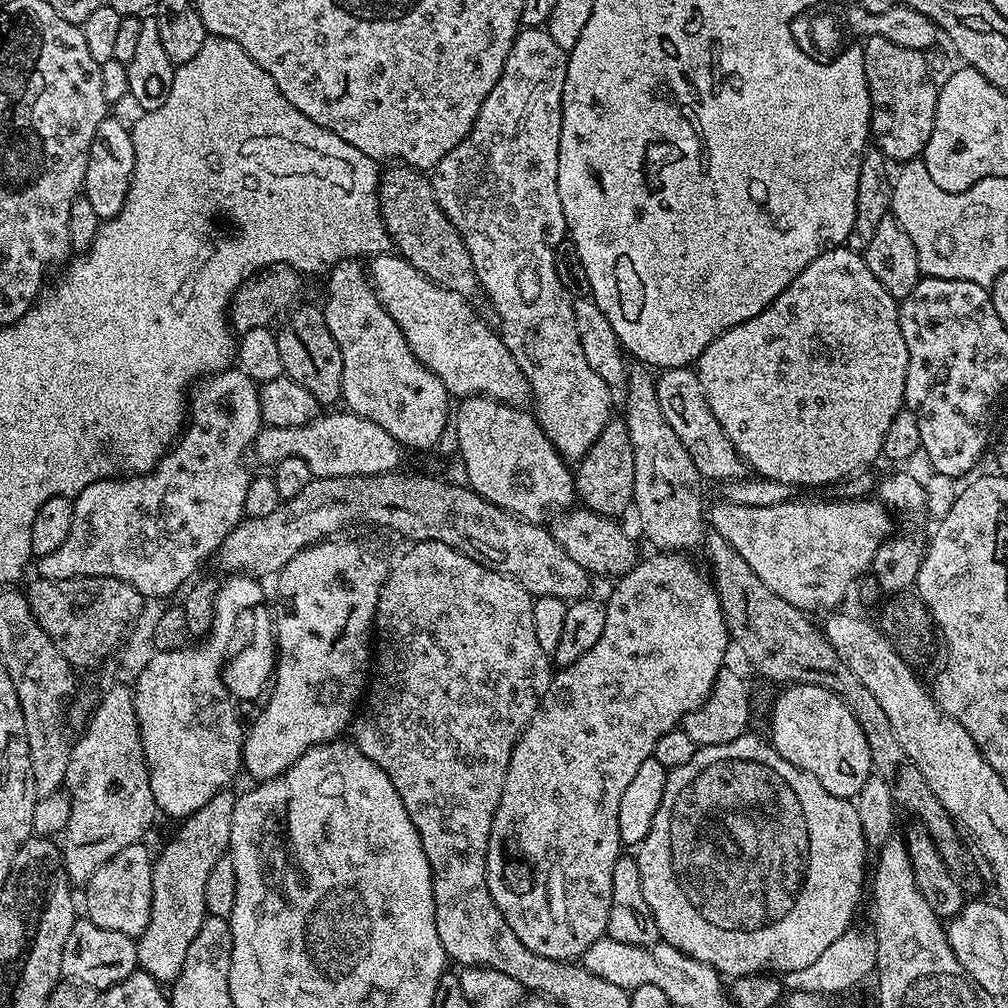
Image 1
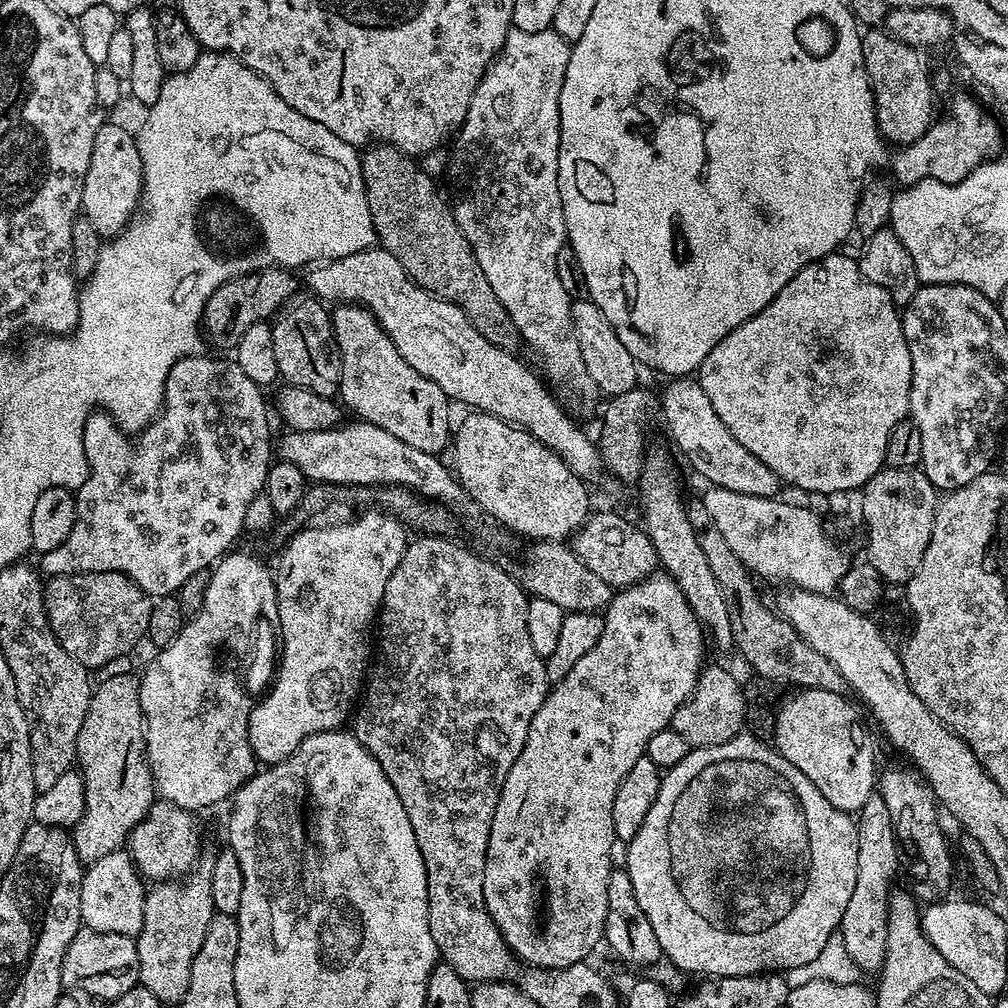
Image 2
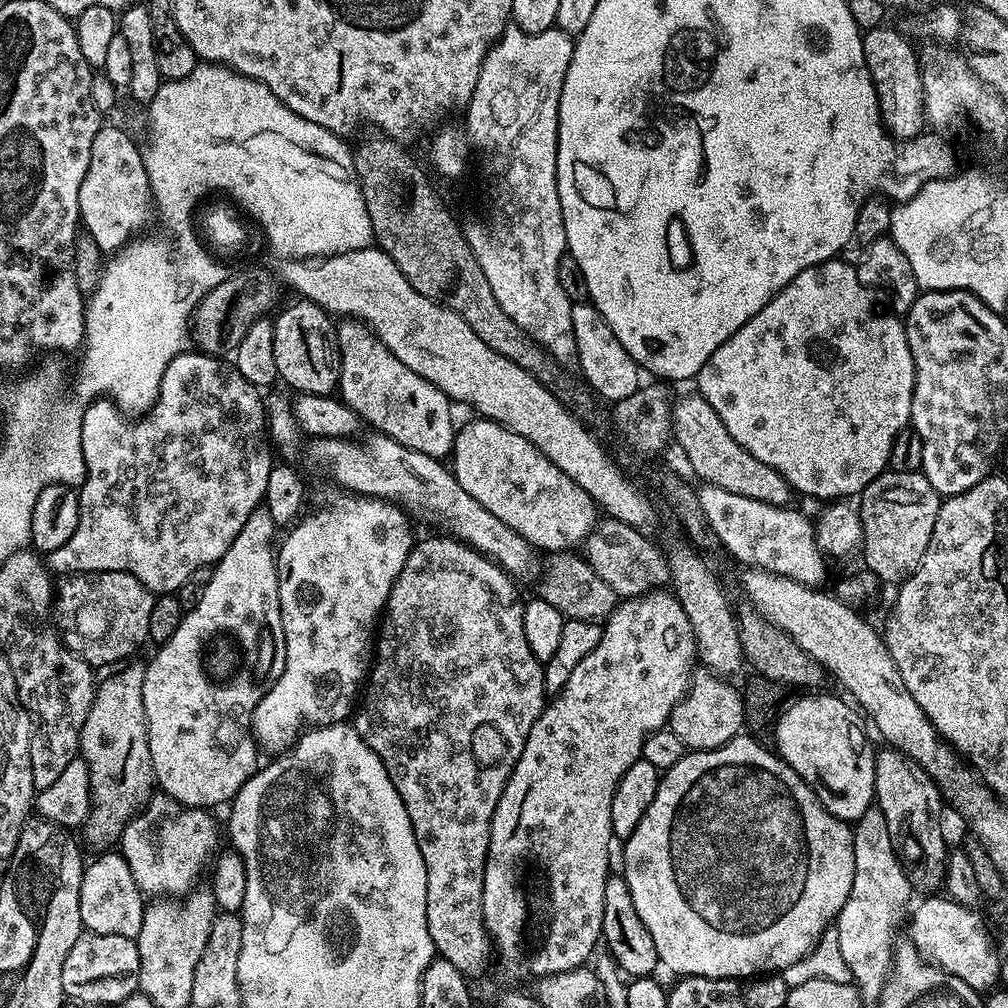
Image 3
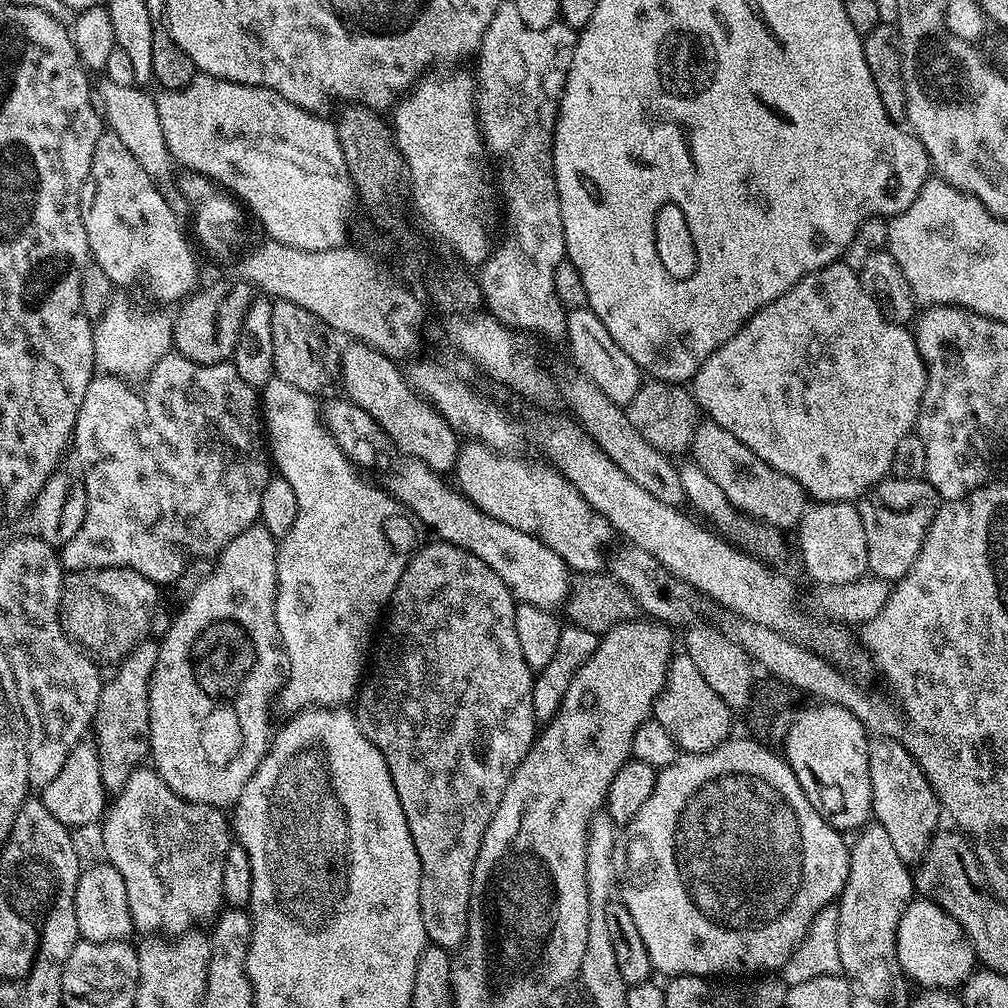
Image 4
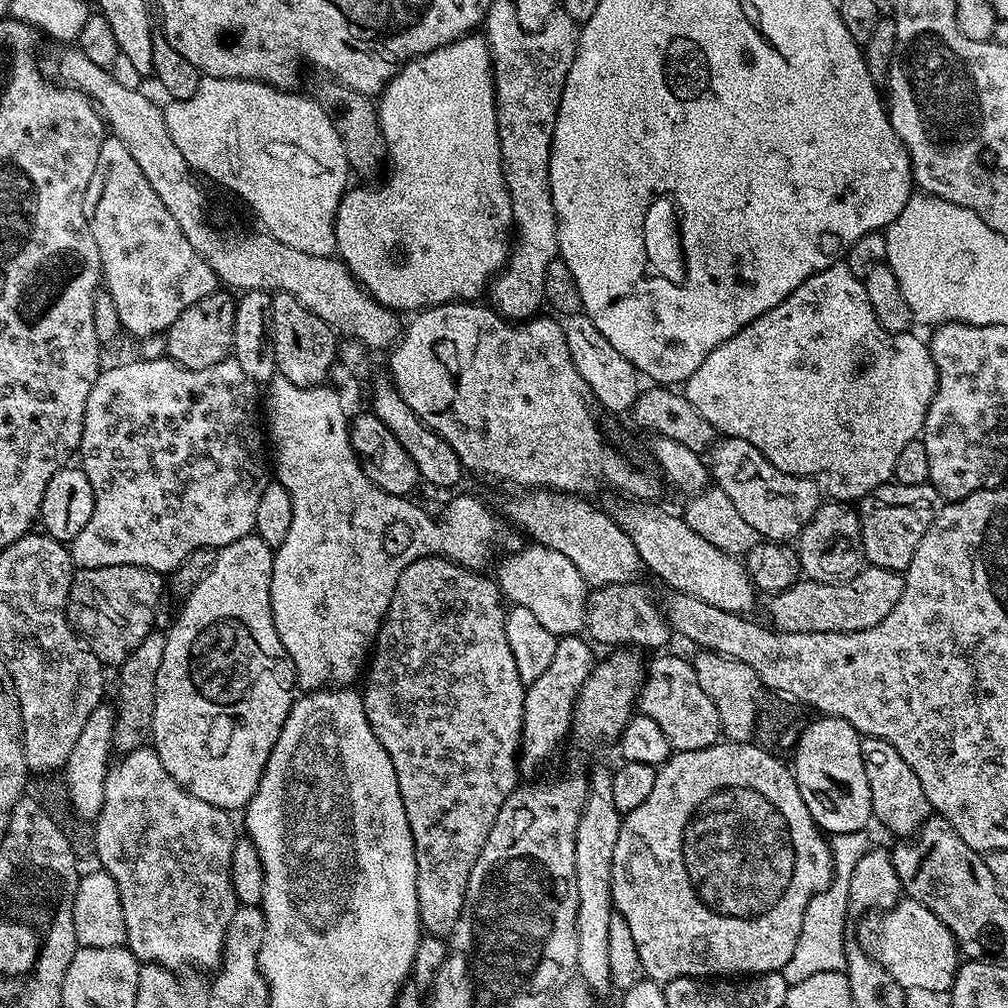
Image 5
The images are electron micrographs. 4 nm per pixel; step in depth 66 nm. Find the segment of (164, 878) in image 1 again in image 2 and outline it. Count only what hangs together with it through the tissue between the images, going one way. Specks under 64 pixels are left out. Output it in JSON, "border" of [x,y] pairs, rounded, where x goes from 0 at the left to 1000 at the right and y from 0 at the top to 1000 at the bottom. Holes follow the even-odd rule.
{"border":[[[199,844],[197,853],[190,858],[190,864],[174,875],[155,875],[146,882],[143,891],[143,910],[141,923],[134,930],[137,942],[137,958],[139,959],[138,975],[149,986],[159,991],[160,997],[178,997],[185,986],[185,978],[188,978],[188,958],[192,958],[192,950],[196,942],[200,942],[200,931],[204,931],[204,923],[208,923],[210,910],[215,903],[212,899],[212,890],[208,888],[208,867],[212,863],[214,845]]]}

